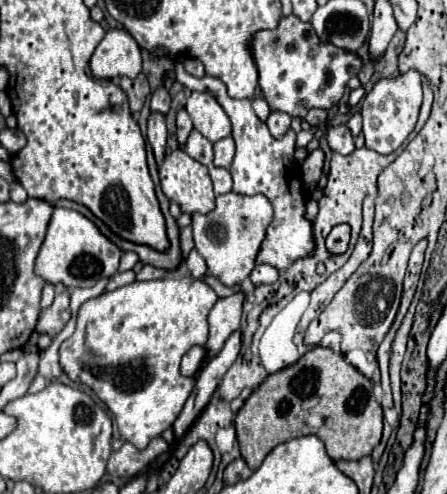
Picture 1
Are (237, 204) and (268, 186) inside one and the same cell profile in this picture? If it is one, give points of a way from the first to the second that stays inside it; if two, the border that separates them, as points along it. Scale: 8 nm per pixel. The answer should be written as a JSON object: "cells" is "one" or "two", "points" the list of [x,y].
{"cells":"two","points":[[232,191],[236,192],[237,194],[263,194],[263,196],[266,196],[267,200],[271,202],[271,206],[273,207],[273,219]]}

